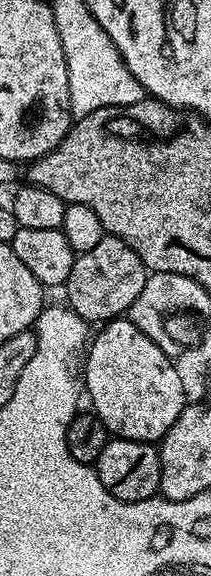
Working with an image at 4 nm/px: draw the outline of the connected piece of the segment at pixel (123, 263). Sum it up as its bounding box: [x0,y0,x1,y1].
[64,235,148,323]

